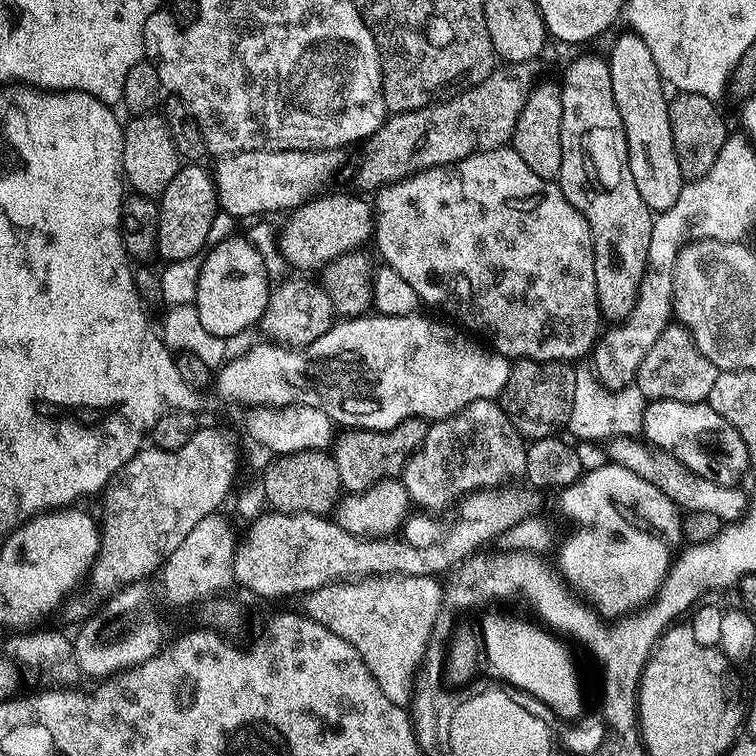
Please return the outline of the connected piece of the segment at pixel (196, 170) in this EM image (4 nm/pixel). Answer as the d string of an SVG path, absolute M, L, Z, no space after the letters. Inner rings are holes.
M188 162L180 167L178 174L170 178L170 186L158 197L160 217L156 230L155 255L161 256L161 261L171 262L200 256L209 243L208 235L212 232L212 223L218 217L216 203L216 187L208 172L196 162Z

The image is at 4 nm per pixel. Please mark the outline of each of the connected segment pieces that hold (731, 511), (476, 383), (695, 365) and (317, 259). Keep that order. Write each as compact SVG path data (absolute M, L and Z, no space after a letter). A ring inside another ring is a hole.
M620 436L616 440L607 441L606 451L607 459L611 463L622 466L638 474L638 478L646 478L646 482L658 486L658 490L662 490L662 494L666 494L666 498L670 498L670 502L674 502L677 508L685 513L714 514L725 525L729 525L743 519L748 512L750 496L744 493L740 486L715 484L713 480L696 476L671 455L647 446L641 439Z
M361 314L344 318L333 323L322 338L304 348L289 348L275 342L256 344L221 370L220 396L228 404L244 404L245 409L281 408L291 404L314 406L325 412L333 425L345 424L343 427L348 430L369 428L379 432L390 430L404 420L445 420L470 406L470 402L496 400L512 369L509 357L477 342L451 323L439 324L420 315Z
M670 322L666 326L666 330L662 330L662 334L658 334L658 342L654 342L654 346L650 346L650 350L646 350L646 358L642 358L636 371L634 387L642 390L644 399L648 402L673 400L674 402L702 404L707 401L710 390L714 386L714 378L718 378L720 371L721 369L714 366L714 362L710 362L710 358L706 358L706 354L702 354L702 350L698 350L688 328L679 322Z
M363 195L324 196L321 200L309 199L291 213L284 228L279 229L280 251L285 261L296 268L323 269L339 256L363 249L363 244L374 236L374 208Z

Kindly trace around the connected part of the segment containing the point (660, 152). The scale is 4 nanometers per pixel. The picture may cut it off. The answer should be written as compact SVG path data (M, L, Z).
M624 30L624 33L612 44L612 53L606 56L610 66L610 82L614 90L614 102L618 106L618 114L622 114L622 126L626 130L626 146L628 147L628 165L630 174L634 174L634 186L638 186L638 194L642 194L642 202L653 214L666 212L678 200L679 192L686 183L684 175L678 170L678 158L674 154L674 138L670 134L670 114L668 113L669 97L664 97L666 85L658 74L658 66L654 66L654 57L646 47L646 42L635 32Z

